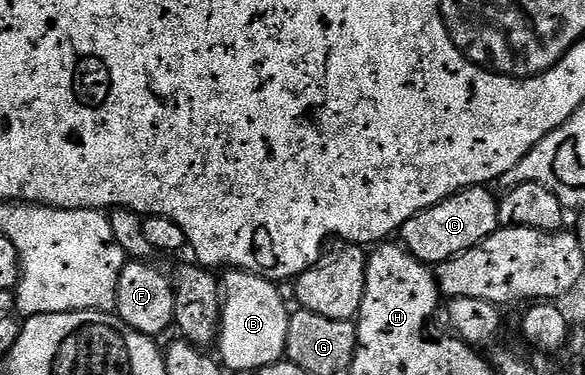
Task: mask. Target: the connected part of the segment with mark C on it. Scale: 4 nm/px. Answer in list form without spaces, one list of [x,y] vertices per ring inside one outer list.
[[[485,186],[462,188],[443,202],[415,214],[402,226],[399,233],[400,243],[415,259],[430,266],[442,264],[444,260],[483,243],[499,227],[499,200],[489,191]]]

